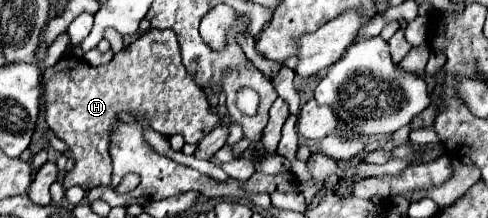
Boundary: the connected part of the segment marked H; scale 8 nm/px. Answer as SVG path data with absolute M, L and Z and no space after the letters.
M152 28L150 32L142 34L136 42L132 42L128 48L120 50L116 58L112 58L112 64L106 66L90 66L84 58L74 58L74 56L62 56L52 68L44 70L42 76L44 84L44 108L46 108L46 122L50 130L68 144L70 156L74 156L76 166L64 176L64 186L82 186L84 190L90 190L94 186L108 186L112 168L110 168L110 136L114 122L120 118L120 114L132 114L140 116L150 122L150 126L164 134L170 136L170 146L174 150L184 146L184 138L190 144L196 144L200 138L204 138L216 124L218 124L218 114L210 108L204 90L200 90L192 78L188 76L186 68L182 66L180 58L180 46L178 38L172 30L156 30Z

